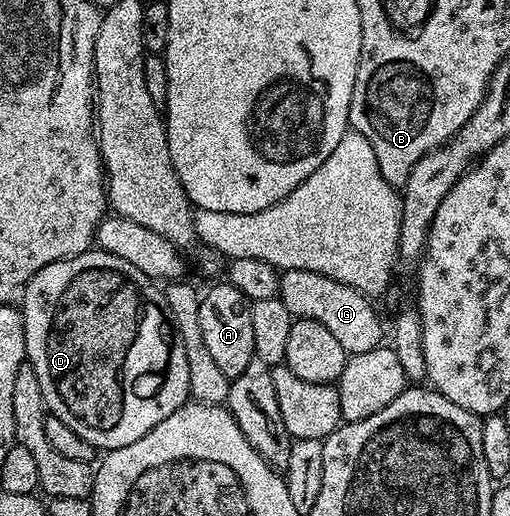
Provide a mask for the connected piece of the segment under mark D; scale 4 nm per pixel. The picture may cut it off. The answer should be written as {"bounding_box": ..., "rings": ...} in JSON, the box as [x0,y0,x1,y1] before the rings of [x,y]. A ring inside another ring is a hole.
{"bounding_box":[22,247,191,450],"rings":[[[92,247],[76,257],[41,267],[22,286],[27,361],[37,371],[44,406],[96,450],[129,447],[157,427],[161,419],[169,419],[173,411],[188,404],[191,392],[185,347],[167,314],[166,296],[155,285],[133,263]]]}

